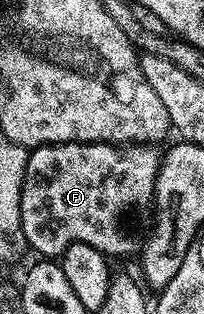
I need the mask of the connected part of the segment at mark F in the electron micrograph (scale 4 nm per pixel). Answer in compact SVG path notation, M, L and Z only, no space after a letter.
M41 144L33 147L28 154L26 174L22 178L22 194L20 195L20 225L22 234L26 234L29 249L40 258L58 258L72 244L85 244L94 246L103 256L135 257L141 251L146 237L150 231L150 221L154 216L156 203L156 182L160 175L162 152L154 144Z

